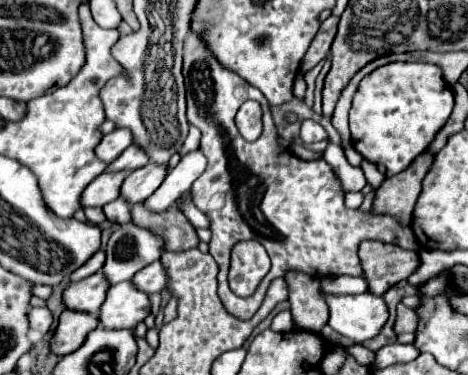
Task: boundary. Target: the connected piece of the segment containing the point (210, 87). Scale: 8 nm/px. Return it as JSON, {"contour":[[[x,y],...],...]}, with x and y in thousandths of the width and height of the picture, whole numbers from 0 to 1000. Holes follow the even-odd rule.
{"contour":[[[402,91],[393,107],[393,213],[397,213],[397,267],[402,267],[402,325],[419,336],[432,352],[427,373],[427,400],[444,427],[444,443],[436,464],[410,491],[410,539],[419,544],[423,560],[432,560],[440,576],[449,576],[449,613],[453,613],[453,640],[449,640],[449,677],[470,709],[466,731],[466,789],[479,811],[479,821],[513,848],[530,853],[543,843],[543,832],[556,821],[560,795],[568,784],[568,768],[577,747],[607,736],[611,720],[645,720],[667,736],[718,736],[718,731],[748,731],[748,736],[774,736],[769,693],[765,693],[765,651],[778,640],[812,640],[812,645],[833,645],[850,651],[872,667],[893,667],[893,645],[880,624],[876,603],[855,603],[838,576],[808,576],[795,565],[769,565],[769,560],[744,560],[735,549],[735,512],[726,507],[726,485],[714,469],[709,448],[697,437],[692,421],[684,427],[637,427],[620,400],[607,400],[594,389],[590,368],[590,336],[577,309],[577,277],[560,256],[551,235],[530,224],[521,208],[513,208],[504,192],[491,192],[474,181],[462,155],[449,144],[449,133],[436,123],[427,96]],[[526,267],[547,267],[560,283],[560,325],[564,325],[564,352],[547,379],[526,379],[500,331],[500,309],[509,288]],[[513,640],[547,640],[556,645],[577,693],[581,715],[547,768],[538,789],[513,795],[487,768],[487,715],[491,715],[491,667],[504,645]]]}

